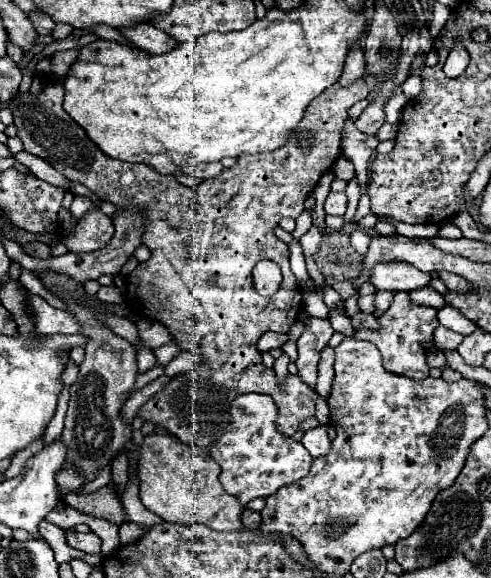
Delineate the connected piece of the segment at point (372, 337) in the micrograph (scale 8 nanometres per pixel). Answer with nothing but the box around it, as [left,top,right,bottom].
[354,292,440,380]

